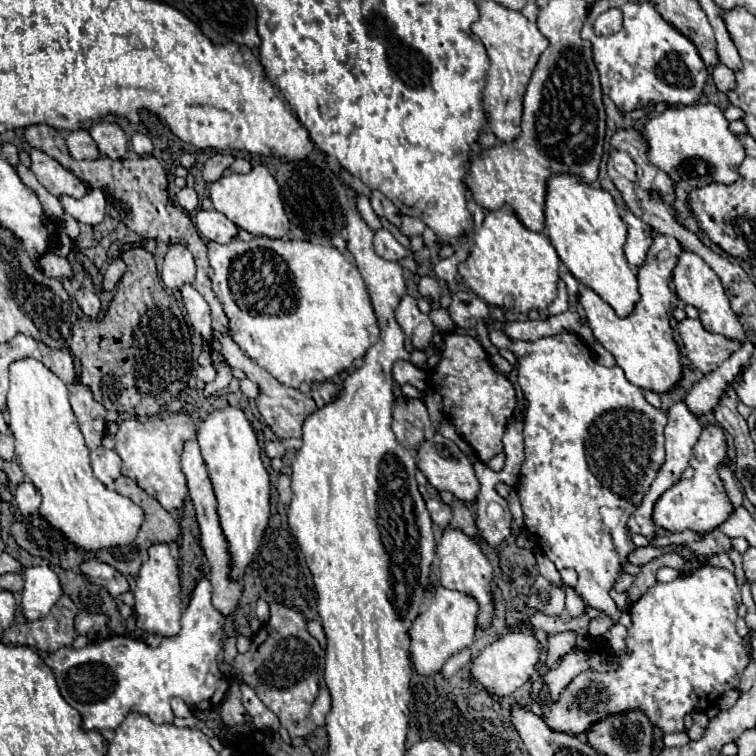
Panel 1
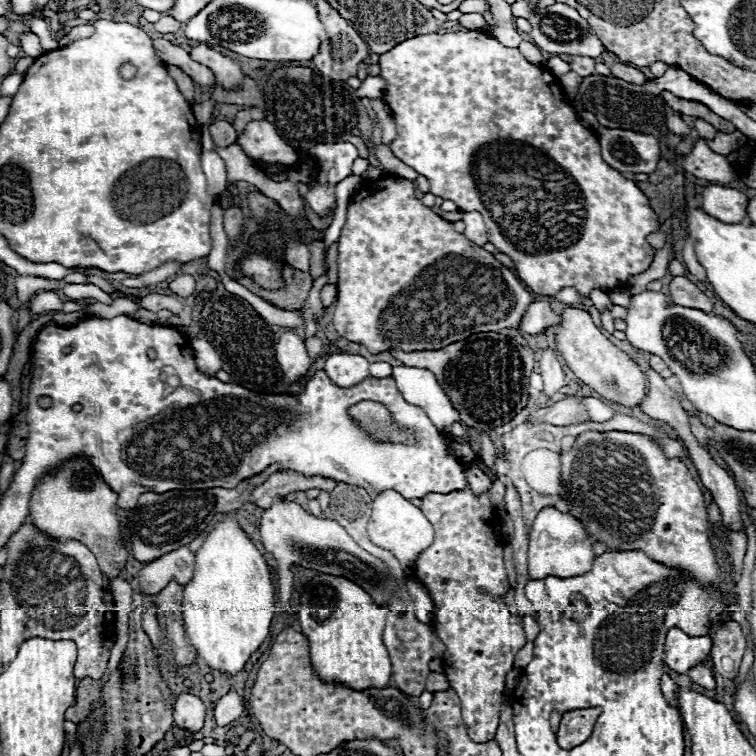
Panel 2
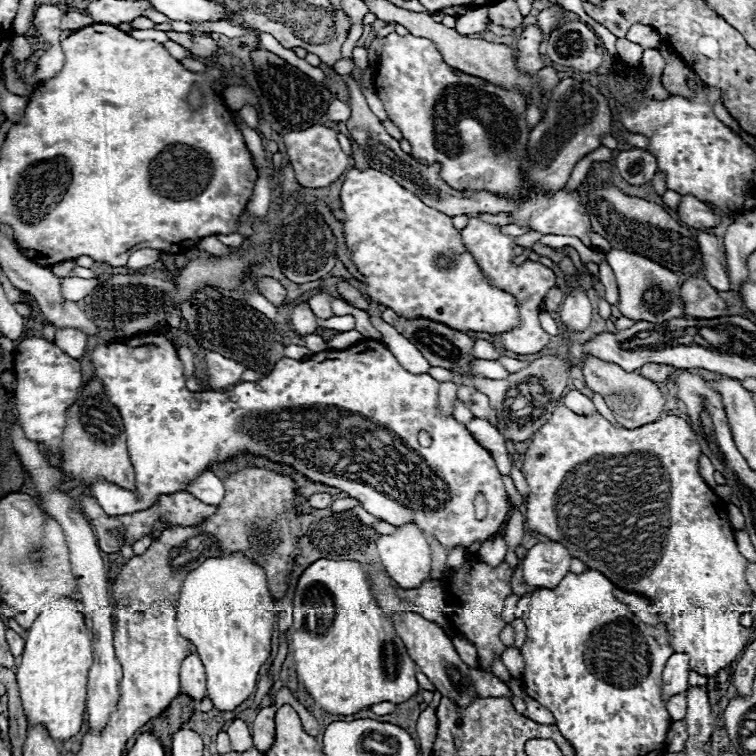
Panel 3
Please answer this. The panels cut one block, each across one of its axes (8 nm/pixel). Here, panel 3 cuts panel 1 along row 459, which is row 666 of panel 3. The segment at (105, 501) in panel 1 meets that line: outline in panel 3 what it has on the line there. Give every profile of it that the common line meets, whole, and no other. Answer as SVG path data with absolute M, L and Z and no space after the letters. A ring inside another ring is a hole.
M60 598L48 610L44 610L32 628L28 630L26 650L22 662L16 668L16 680L20 688L20 698L24 704L24 714L30 726L42 724L54 740L68 740L80 732L84 710L86 710L86 678L92 664L92 632L84 626L84 616L80 604Z

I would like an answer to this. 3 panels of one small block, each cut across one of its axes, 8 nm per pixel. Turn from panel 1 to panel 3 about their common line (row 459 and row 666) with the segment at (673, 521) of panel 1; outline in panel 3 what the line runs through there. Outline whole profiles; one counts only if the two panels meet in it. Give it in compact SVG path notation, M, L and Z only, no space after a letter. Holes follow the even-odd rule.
M558 406L556 412L552 414L552 418L532 436L530 448L524 454L524 464L522 464L522 474L528 482L528 498L526 498L526 524L530 530L546 536L546 538L556 538L556 542L564 544L568 548L568 552L580 560L586 562L588 568L602 572L606 578L610 578L616 586L626 588L626 590L636 590L638 594L644 594L644 598L648 598L648 602L652 602L654 610L660 614L662 622L666 624L672 640L672 648L676 652L684 652L690 654L690 666L694 672L702 674L702 676L710 676L716 674L718 670L730 666L736 656L744 650L744 646L748 644L750 638L750 630L744 628L738 622L738 616L750 608L750 600L752 600L752 590L744 578L744 568L748 564L748 560L738 552L736 542L734 542L734 530L730 526L728 520L728 510L724 506L724 502L720 500L720 496L716 496L716 492L702 480L700 472L698 472L698 456L700 456L700 446L696 442L696 436L692 432L692 428L688 426L686 420L678 418L678 416L666 416L660 418L656 422L638 426L638 428L614 428L606 418L602 418L600 414L594 416L578 416L572 410L568 410L566 406ZM668 482L672 482L672 504L668 506Z

